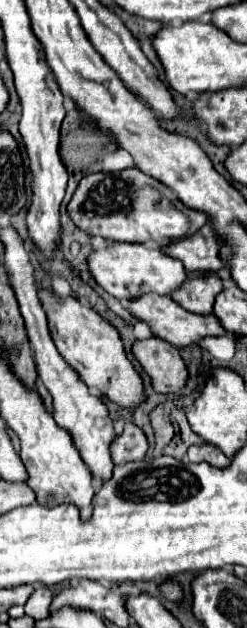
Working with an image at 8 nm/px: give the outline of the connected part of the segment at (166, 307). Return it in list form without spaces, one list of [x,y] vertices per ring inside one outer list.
[[[156,293],[140,295],[136,299],[130,299],[130,303],[128,303],[126,309],[138,321],[148,323],[150,329],[152,329],[152,333],[154,333],[154,337],[164,339],[164,341],[168,341],[168,343],[172,343],[176,347],[186,347],[190,343],[198,343],[206,335],[214,335],[214,337],[228,335],[214,315],[196,315],[196,313],[190,313],[184,307],[180,307],[176,301],[172,301],[172,297],[168,297],[168,295],[156,295]]]

